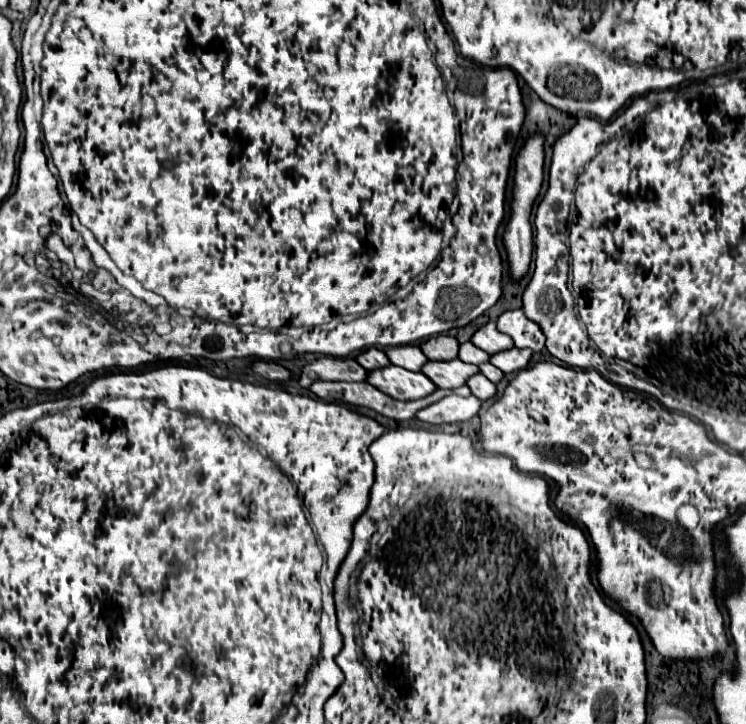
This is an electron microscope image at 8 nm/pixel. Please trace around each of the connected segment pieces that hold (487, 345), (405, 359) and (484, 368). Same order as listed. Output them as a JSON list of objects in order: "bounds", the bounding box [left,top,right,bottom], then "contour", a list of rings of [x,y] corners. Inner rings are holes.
[{"bounds":[470,322,514,356],"contour":[[[488,322],[488,324],[484,324],[482,328],[478,328],[478,330],[474,332],[474,336],[470,338],[470,342],[472,342],[474,346],[478,346],[480,350],[484,350],[486,354],[490,354],[490,356],[514,346],[514,344],[512,344],[512,338],[506,336],[506,334],[502,334],[502,332],[498,332],[498,328],[496,328],[494,322]]]},{"bounds":[384,344,428,370],"contour":[[[416,344],[400,346],[400,348],[386,348],[384,350],[390,356],[390,362],[396,366],[402,366],[406,370],[420,370],[422,364],[428,360],[424,358],[422,350]]]},{"bounds":[478,362,504,384],"contour":[[[490,362],[480,364],[478,368],[480,368],[480,372],[482,372],[482,374],[484,374],[484,376],[486,376],[490,382],[494,382],[494,384],[498,384],[498,382],[502,380],[502,376],[504,376],[504,374],[502,374],[502,370],[498,370],[496,366],[492,366]]]}]

